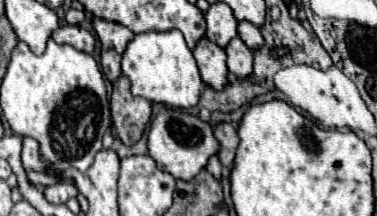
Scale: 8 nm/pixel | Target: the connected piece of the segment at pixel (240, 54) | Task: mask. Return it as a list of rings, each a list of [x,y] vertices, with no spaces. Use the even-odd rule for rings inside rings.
[[[234,37],[228,47],[226,47],[226,55],[228,55],[228,71],[234,73],[238,79],[246,79],[252,73],[252,49],[244,45],[244,41],[240,37]]]

